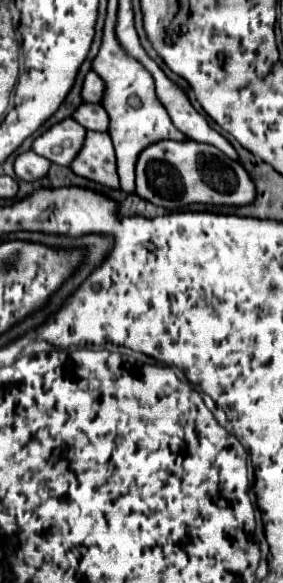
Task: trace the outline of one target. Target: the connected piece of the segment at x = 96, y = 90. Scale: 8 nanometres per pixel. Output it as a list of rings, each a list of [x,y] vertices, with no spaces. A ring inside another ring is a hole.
[[[88,72],[82,88],[82,98],[84,102],[94,102],[100,104],[104,98],[104,80],[96,72]]]

